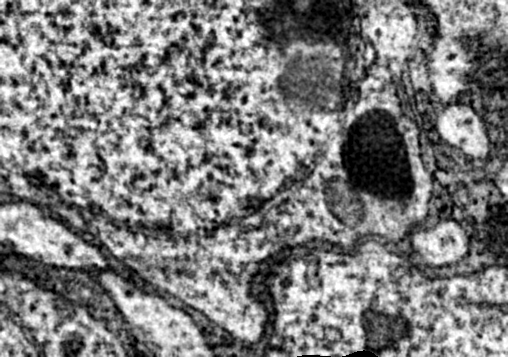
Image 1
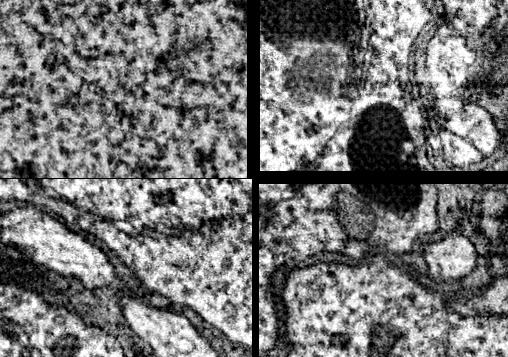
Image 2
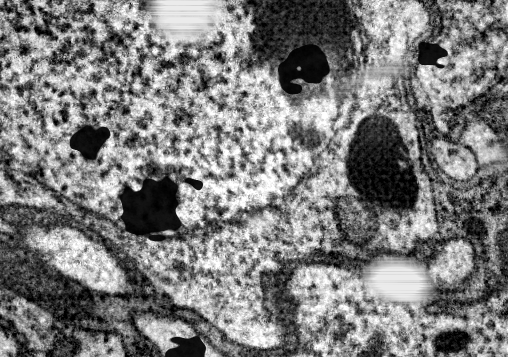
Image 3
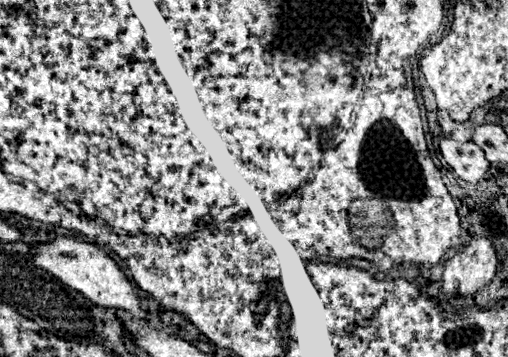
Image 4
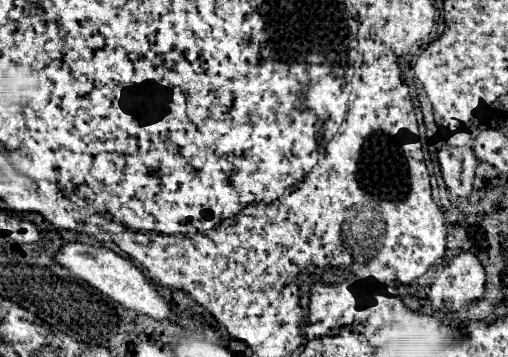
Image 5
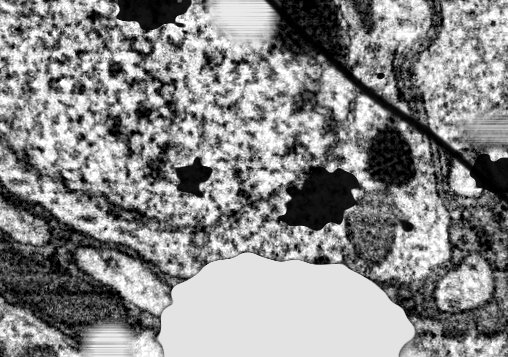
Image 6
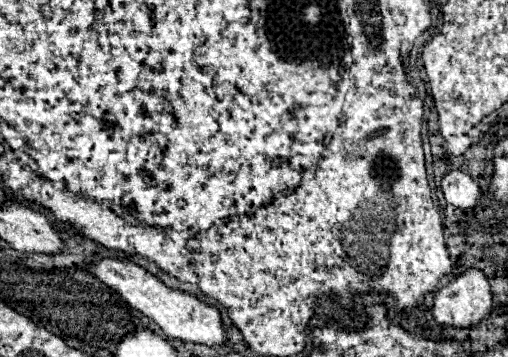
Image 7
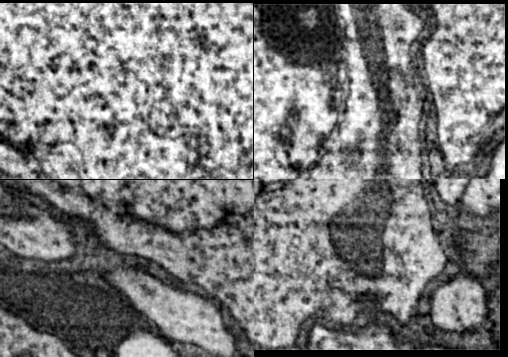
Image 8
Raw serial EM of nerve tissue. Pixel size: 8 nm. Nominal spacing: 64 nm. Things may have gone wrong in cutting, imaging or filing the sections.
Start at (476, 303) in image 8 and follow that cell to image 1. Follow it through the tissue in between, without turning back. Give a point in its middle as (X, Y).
(446, 244)

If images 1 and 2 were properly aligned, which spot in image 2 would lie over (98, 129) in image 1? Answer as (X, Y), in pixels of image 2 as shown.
(90, 128)

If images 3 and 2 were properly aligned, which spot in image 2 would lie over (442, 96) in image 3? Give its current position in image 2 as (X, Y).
(447, 88)

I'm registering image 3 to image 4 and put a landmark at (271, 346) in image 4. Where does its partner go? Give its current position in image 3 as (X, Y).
(285, 340)

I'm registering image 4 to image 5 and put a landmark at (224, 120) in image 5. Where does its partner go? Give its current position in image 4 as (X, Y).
(232, 117)

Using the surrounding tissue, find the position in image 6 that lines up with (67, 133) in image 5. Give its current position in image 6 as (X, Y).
(70, 130)

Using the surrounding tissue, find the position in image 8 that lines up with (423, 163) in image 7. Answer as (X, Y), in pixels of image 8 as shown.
(420, 166)

